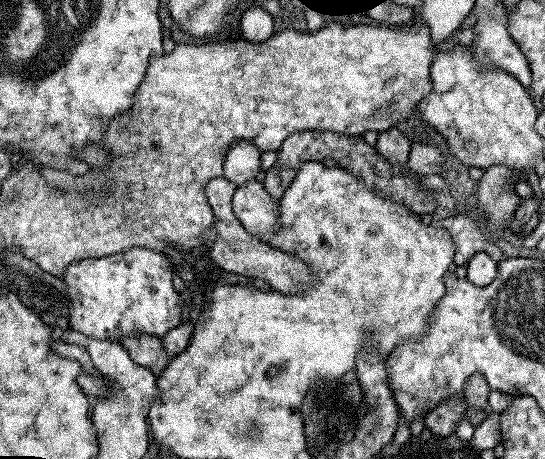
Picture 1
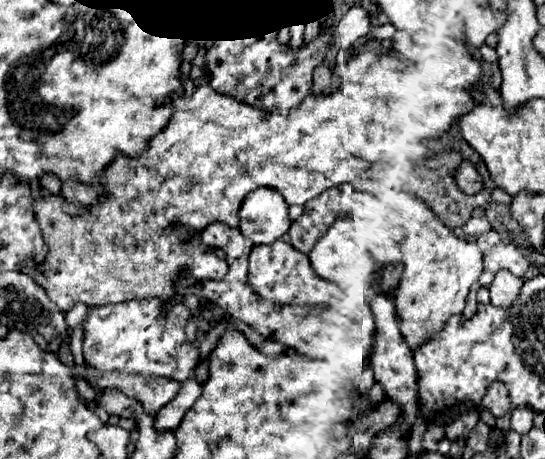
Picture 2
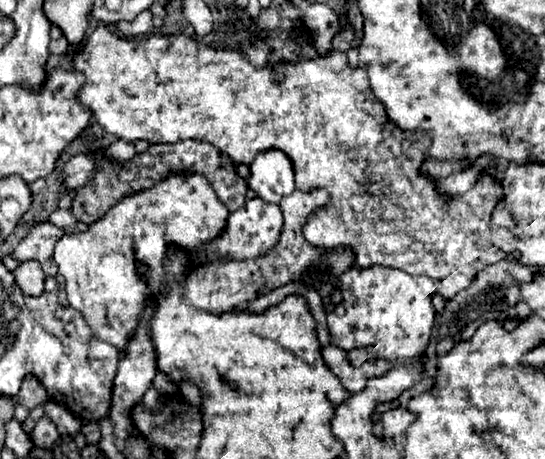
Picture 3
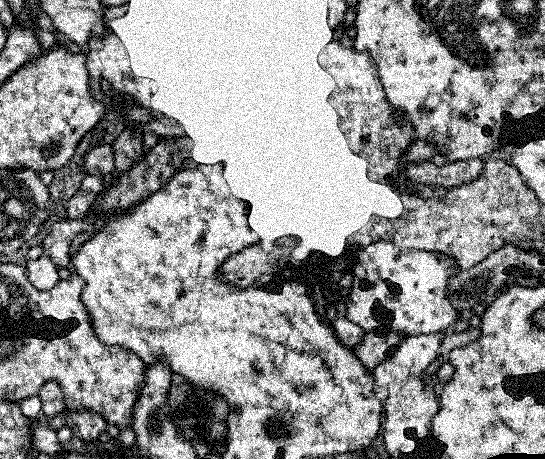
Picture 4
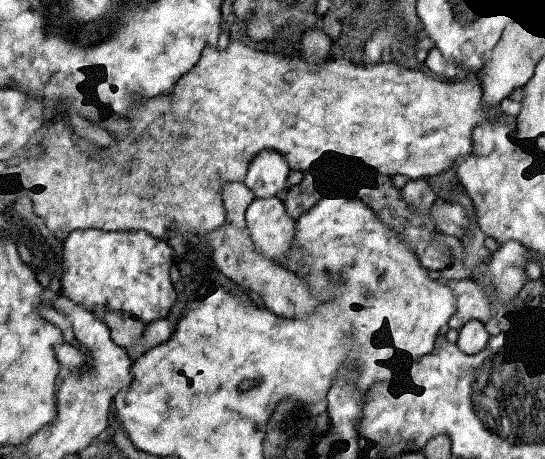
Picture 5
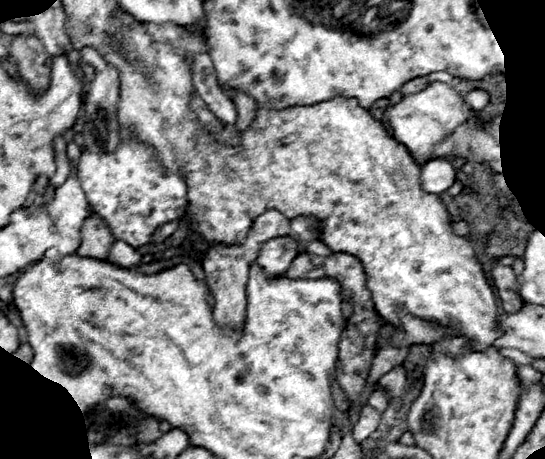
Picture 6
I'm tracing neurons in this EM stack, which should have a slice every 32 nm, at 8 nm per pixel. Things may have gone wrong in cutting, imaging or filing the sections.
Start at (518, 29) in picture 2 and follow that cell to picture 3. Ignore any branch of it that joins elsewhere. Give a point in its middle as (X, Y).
(22, 63)

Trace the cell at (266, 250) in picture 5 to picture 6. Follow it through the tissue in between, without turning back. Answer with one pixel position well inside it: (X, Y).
(276, 256)

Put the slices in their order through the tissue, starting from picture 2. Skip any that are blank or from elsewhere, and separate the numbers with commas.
2, 3, 5, 1, 4, 6

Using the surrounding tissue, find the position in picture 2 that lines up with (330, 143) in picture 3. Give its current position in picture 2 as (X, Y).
(208, 179)

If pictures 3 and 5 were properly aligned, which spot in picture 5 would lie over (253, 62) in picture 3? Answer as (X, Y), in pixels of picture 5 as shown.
(317, 69)

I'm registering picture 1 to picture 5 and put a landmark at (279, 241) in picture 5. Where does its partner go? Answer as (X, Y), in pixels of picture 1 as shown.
(270, 224)

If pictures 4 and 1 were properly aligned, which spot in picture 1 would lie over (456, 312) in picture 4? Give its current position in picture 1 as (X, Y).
(70, 321)

